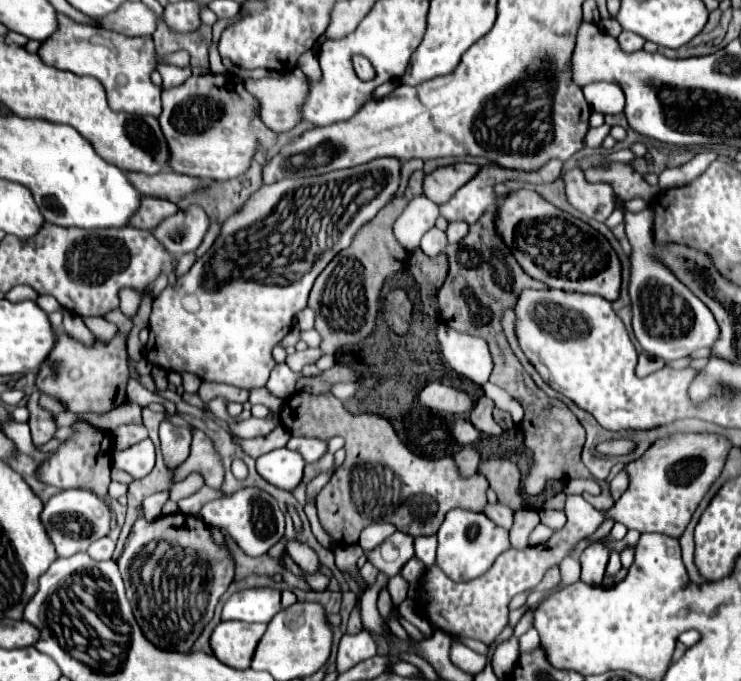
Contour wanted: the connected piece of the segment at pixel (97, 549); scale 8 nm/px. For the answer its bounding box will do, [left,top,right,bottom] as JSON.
[88,537,114,559]

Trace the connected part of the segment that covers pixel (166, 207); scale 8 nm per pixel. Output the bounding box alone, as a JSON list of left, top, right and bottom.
[132,197,178,231]

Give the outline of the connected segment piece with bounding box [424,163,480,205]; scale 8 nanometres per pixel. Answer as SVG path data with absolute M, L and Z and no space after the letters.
M456 163L450 167L440 167L434 173L426 175L424 195L438 205L448 203L448 199L452 199L452 195L460 187L464 187L478 171L480 165L472 165L472 163Z

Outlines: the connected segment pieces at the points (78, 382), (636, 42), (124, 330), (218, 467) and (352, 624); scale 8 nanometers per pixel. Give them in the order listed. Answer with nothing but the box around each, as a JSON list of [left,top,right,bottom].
[[36,333,130,413],[618,31,646,53],[104,311,134,337],[174,429,224,487],[346,607,362,635]]

